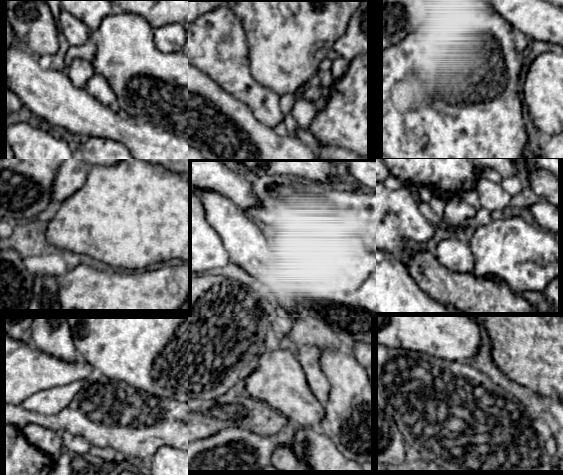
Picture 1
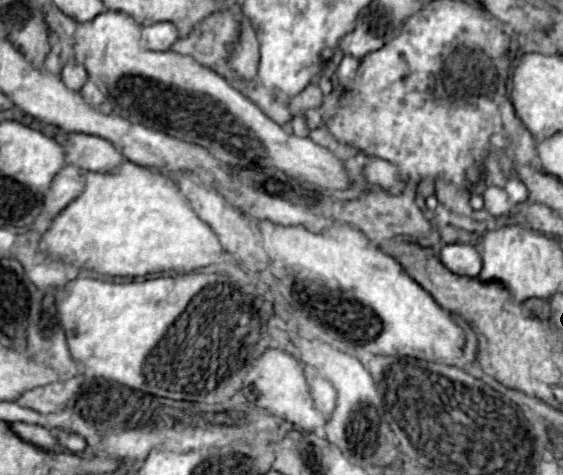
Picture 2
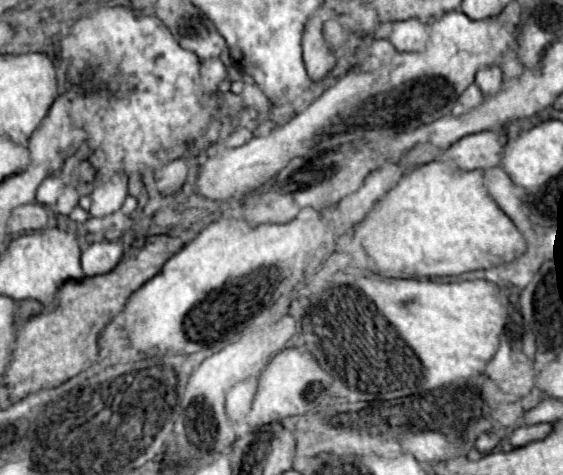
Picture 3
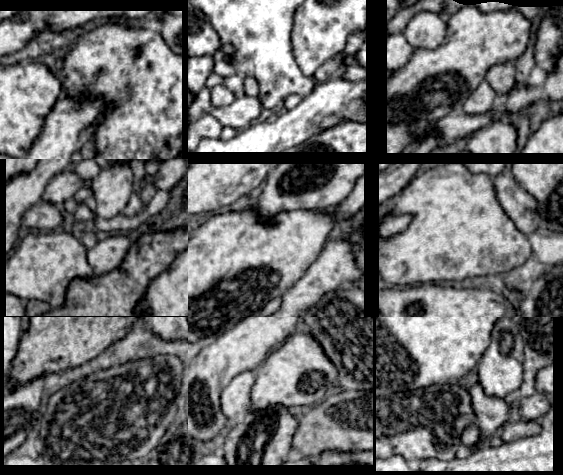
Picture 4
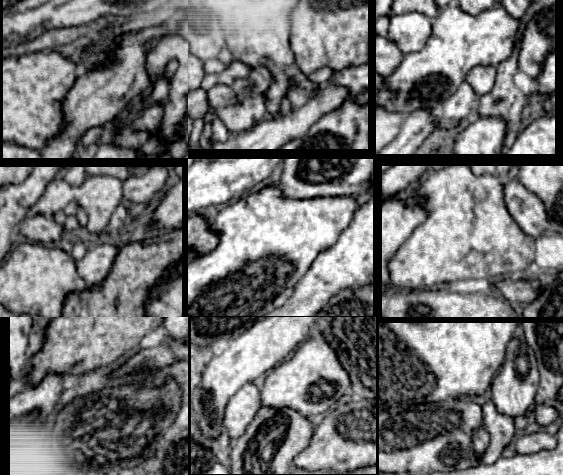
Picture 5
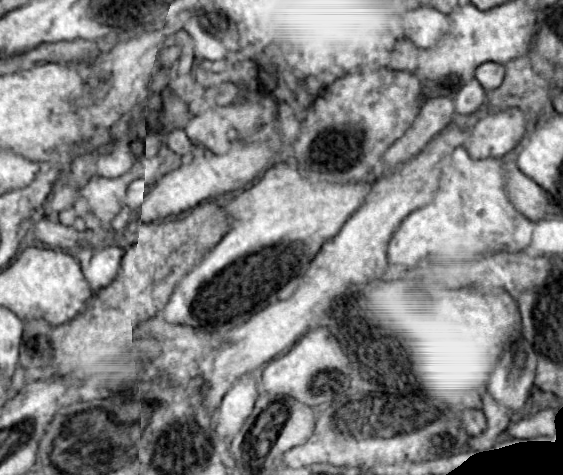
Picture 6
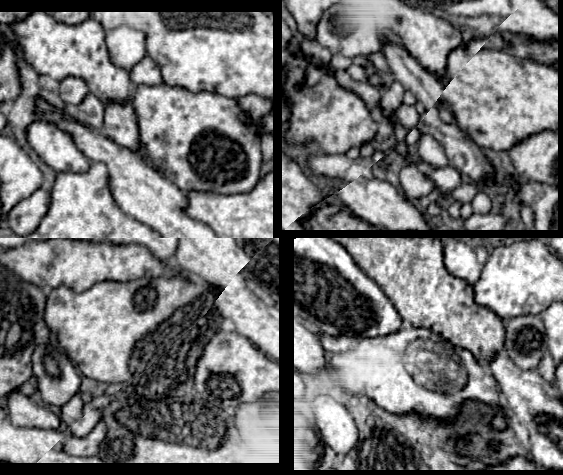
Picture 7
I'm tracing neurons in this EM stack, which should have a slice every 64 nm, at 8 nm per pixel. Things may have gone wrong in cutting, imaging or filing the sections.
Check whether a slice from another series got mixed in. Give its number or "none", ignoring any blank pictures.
none

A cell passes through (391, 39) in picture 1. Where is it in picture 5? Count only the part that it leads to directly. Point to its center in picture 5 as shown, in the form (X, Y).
(202, 28)

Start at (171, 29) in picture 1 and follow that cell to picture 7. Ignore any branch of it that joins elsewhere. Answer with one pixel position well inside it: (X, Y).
(127, 46)

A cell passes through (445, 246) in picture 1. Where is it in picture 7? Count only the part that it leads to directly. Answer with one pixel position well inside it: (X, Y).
(460, 261)

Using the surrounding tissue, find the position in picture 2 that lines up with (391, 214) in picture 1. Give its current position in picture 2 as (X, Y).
(397, 220)

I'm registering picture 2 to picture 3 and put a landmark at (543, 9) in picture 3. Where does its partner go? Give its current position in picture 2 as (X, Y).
(19, 9)

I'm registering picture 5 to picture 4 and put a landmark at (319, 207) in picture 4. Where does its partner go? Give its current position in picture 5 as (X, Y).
(329, 199)

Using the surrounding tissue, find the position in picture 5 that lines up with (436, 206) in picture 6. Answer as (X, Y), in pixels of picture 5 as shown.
(441, 223)

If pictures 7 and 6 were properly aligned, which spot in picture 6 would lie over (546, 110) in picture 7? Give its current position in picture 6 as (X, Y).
(3, 122)

